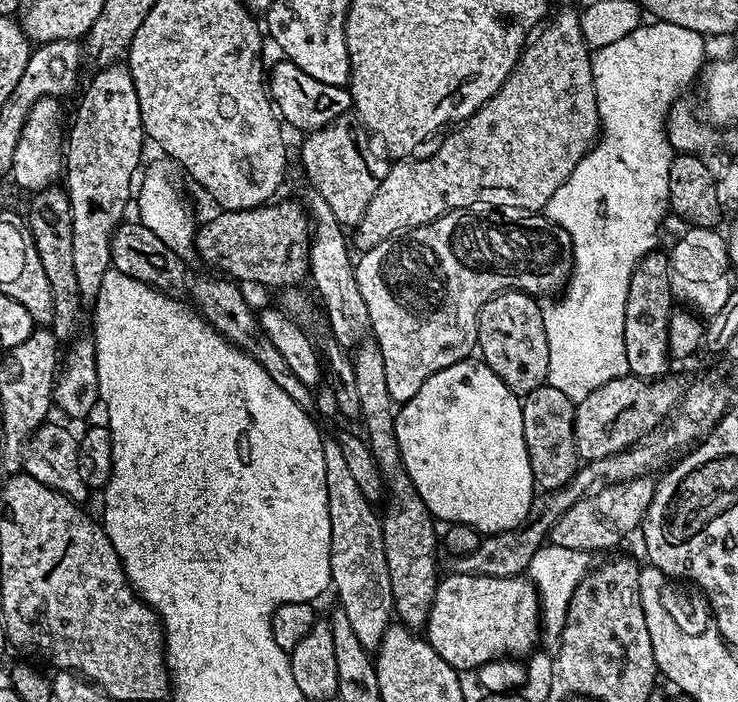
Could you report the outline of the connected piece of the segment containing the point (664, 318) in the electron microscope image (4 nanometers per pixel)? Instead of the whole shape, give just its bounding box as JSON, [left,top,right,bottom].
[624,250,674,378]

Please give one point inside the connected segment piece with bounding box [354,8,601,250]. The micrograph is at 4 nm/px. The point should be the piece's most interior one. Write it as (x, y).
(523, 142)

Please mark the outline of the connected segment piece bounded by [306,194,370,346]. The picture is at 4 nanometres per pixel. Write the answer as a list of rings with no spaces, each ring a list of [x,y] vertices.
[[[312,194],[308,202],[306,201],[306,211],[310,217],[308,245],[310,283],[312,282],[317,294],[324,299],[324,308],[328,311],[328,332],[337,342],[348,346],[357,338],[363,337],[370,328],[366,302],[362,299],[362,290],[358,290],[354,256],[348,253],[350,240],[349,237],[348,240],[344,237],[345,229],[338,222],[338,218],[334,218],[334,210],[326,206],[326,198]]]

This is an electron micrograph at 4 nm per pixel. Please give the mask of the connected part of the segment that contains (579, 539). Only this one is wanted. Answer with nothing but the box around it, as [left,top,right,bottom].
[550,476,654,554]

